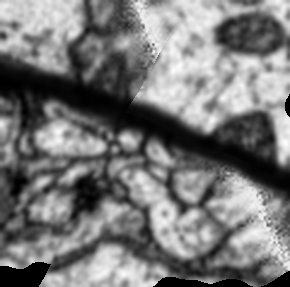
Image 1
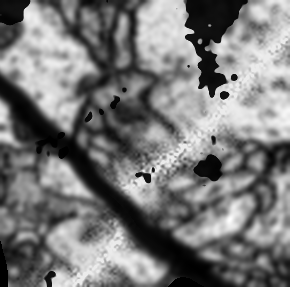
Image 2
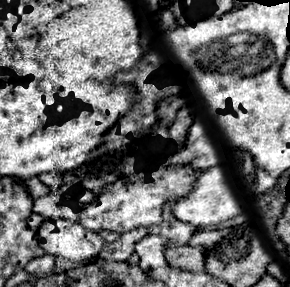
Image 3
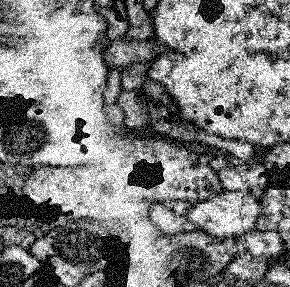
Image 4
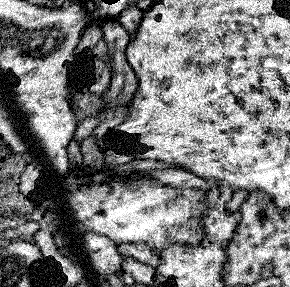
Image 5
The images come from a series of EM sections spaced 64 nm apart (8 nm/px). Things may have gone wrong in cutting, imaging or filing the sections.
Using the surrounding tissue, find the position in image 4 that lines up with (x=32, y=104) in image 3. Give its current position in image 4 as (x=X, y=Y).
(x=262, y=72)

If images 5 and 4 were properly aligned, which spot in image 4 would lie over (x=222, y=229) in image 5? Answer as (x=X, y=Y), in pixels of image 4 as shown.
(x=246, y=181)

